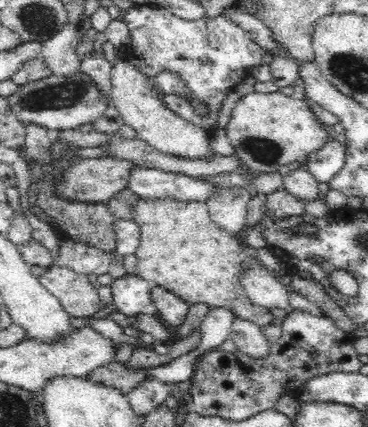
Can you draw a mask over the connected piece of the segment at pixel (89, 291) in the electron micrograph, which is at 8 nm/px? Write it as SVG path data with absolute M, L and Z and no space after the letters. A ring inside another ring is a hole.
M52 264L38 278L41 285L59 300L71 317L88 317L101 309L98 289L92 286L85 274Z

